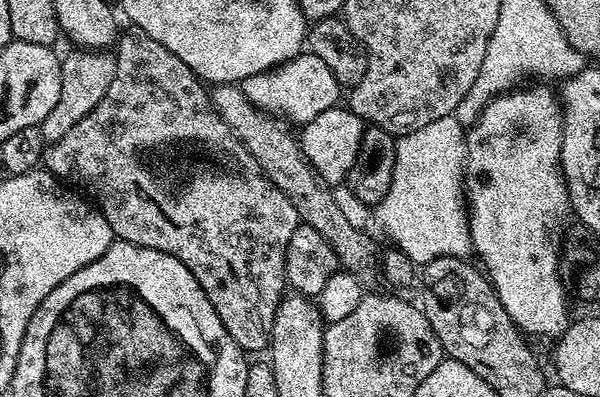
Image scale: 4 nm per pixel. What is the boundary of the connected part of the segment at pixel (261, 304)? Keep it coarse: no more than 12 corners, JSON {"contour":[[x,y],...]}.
{"contour":[[133,25],[43,166],[265,350],[286,200]]}

